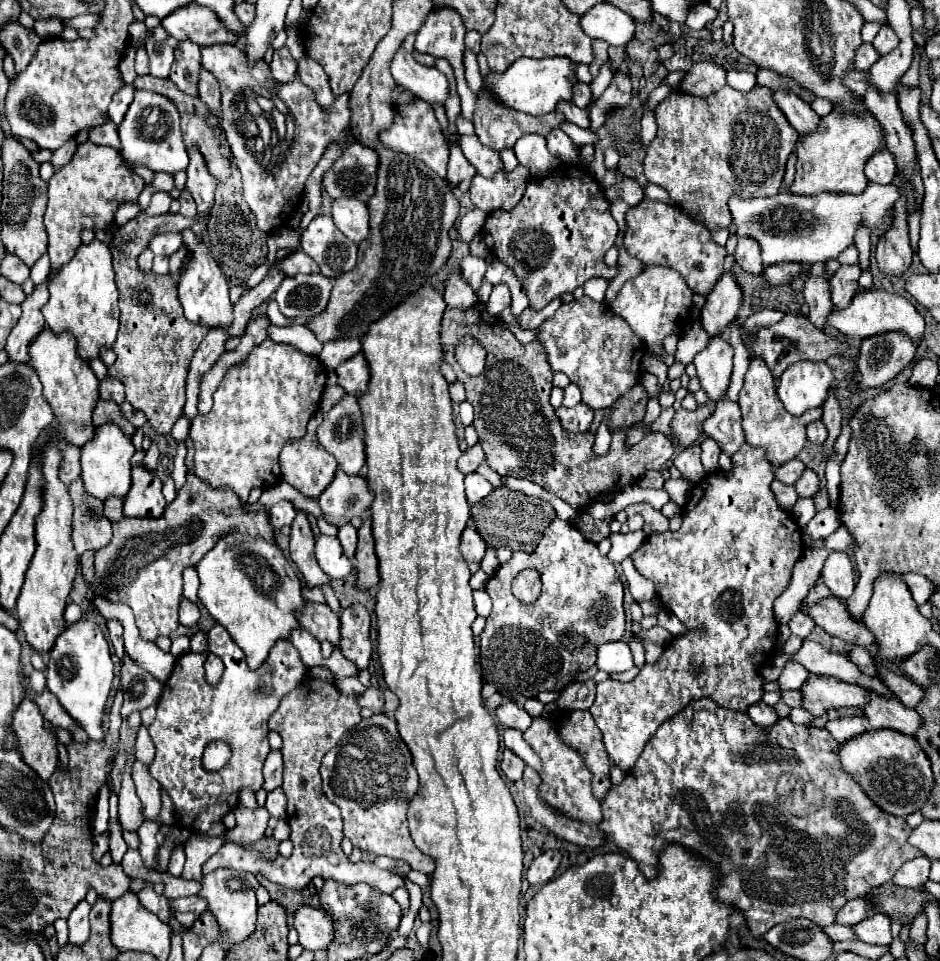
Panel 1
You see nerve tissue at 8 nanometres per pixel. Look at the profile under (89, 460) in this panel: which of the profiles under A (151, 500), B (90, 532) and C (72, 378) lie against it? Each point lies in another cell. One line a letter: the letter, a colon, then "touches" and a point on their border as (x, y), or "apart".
A: touches (131, 482)
B: touches (87, 491)
C: touches (91, 438)

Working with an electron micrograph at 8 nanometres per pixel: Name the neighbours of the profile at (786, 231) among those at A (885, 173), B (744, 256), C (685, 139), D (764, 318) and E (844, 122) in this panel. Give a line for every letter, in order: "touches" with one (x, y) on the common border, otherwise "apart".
A: touches (880, 183)
B: touches (759, 246)
C: touches (748, 199)
D: apart
E: touches (827, 191)

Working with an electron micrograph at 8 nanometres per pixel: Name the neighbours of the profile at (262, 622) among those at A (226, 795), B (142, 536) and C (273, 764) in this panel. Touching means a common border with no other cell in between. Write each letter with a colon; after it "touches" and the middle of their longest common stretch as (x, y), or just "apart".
A: touches (243, 650)
B: touches (234, 533)
C: apart

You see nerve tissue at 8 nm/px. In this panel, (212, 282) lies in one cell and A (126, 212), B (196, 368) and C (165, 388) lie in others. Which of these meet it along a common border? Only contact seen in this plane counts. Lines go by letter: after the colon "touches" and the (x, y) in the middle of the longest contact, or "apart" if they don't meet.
A: apart
B: touches (219, 328)
C: touches (183, 310)

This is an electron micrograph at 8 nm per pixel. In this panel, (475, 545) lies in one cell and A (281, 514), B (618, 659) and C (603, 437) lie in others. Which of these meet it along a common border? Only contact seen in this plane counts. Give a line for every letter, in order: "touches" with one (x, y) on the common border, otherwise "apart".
A: apart
B: apart
C: apart

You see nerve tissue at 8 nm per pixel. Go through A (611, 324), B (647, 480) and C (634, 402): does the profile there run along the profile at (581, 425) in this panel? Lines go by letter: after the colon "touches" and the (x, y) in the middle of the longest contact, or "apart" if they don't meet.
A: touches (587, 405)
B: apart
C: apart

